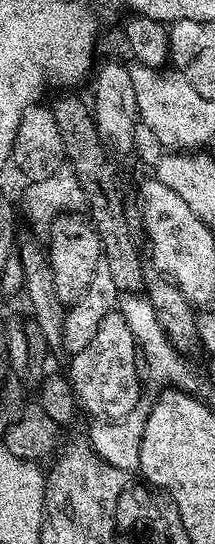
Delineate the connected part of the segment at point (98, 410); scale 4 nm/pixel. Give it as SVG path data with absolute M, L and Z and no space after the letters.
M115 310L107 314L92 342L88 342L84 350L73 353L72 360L68 379L74 385L74 395L81 407L85 411L87 408L94 418L99 421L122 420L133 408L139 407L138 395L143 384L140 379L140 348L134 343L132 330L128 330L128 322L121 312Z

